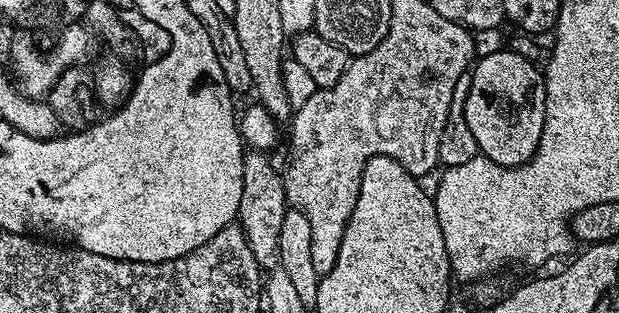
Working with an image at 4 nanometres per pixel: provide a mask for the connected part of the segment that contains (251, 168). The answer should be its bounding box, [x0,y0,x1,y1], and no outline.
[237,151,289,270]

